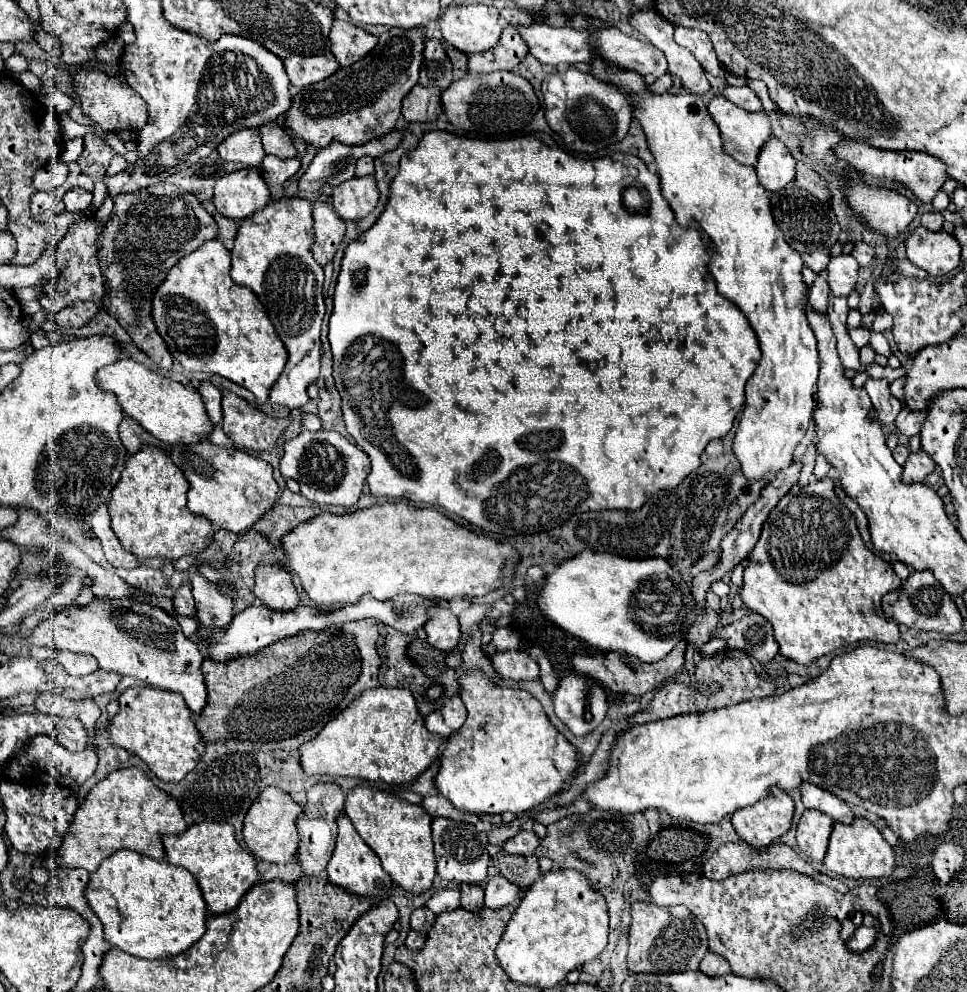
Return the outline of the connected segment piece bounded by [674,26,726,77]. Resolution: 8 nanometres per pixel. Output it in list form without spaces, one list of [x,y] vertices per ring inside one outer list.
[[[675,26],[674,40],[680,47],[688,49],[690,53],[696,55],[696,59],[702,63],[704,71],[714,75],[714,77],[724,77],[724,69],[718,63],[716,55],[714,55],[714,47],[708,39],[706,33],[698,31],[698,29],[686,29],[686,27]]]

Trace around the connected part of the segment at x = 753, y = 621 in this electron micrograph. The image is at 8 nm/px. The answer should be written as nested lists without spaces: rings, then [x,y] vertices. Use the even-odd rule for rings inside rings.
[[[758,613],[744,615],[740,621],[720,629],[720,637],[730,649],[740,649],[746,655],[768,663],[778,653],[778,643],[772,633],[772,625]]]

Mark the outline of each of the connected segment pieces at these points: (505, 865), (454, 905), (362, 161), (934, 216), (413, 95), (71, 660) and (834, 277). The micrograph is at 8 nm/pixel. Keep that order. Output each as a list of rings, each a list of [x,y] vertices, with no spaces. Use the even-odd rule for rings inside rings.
[[[498,851],[492,857],[492,865],[502,877],[518,885],[522,891],[526,891],[540,877],[536,855],[510,855],[506,851]]]
[[[440,889],[428,899],[426,907],[430,907],[430,911],[436,915],[444,913],[444,911],[454,911],[460,907],[460,891],[458,889]]]
[[[360,157],[358,161],[356,161],[356,175],[358,177],[364,177],[364,175],[370,175],[370,173],[374,173],[374,165],[372,165],[372,157]]]
[[[930,211],[930,213],[924,213],[922,215],[922,227],[930,229],[930,231],[940,231],[942,229],[942,223],[944,223],[944,217],[938,213],[938,211]]]
[[[414,85],[402,101],[402,117],[406,121],[434,121],[442,113],[440,89]]]
[[[58,651],[56,659],[74,677],[84,677],[84,675],[90,675],[90,673],[94,673],[98,669],[98,661],[94,657],[90,657],[90,655],[82,655],[82,653]]]
[[[842,253],[830,259],[828,283],[832,295],[848,297],[856,289],[856,281],[858,281],[858,263],[852,255]]]

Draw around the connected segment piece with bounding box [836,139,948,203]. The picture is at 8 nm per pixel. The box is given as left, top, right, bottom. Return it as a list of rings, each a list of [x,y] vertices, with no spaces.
[[[842,141],[838,147],[838,157],[848,161],[852,167],[856,167],[858,171],[862,171],[864,175],[872,175],[876,179],[888,179],[888,181],[898,181],[902,185],[906,185],[908,189],[914,191],[914,195],[918,199],[922,199],[924,203],[930,203],[934,199],[934,195],[940,191],[940,187],[944,185],[944,181],[948,179],[946,175],[946,165],[922,151],[884,151],[884,149],[874,149],[866,143],[858,143],[858,141]]]

